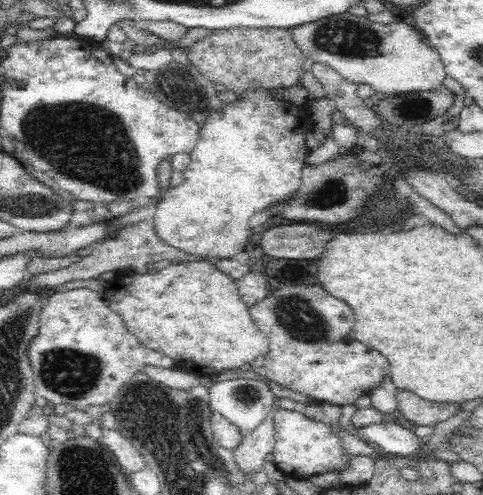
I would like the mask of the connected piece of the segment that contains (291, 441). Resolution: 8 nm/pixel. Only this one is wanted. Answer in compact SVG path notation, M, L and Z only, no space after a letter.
M274 406L270 410L272 433L274 433L273 462L286 477L306 479L310 476L344 468L348 455L342 452L340 438L332 435L330 427L322 421L312 420L294 410Z

